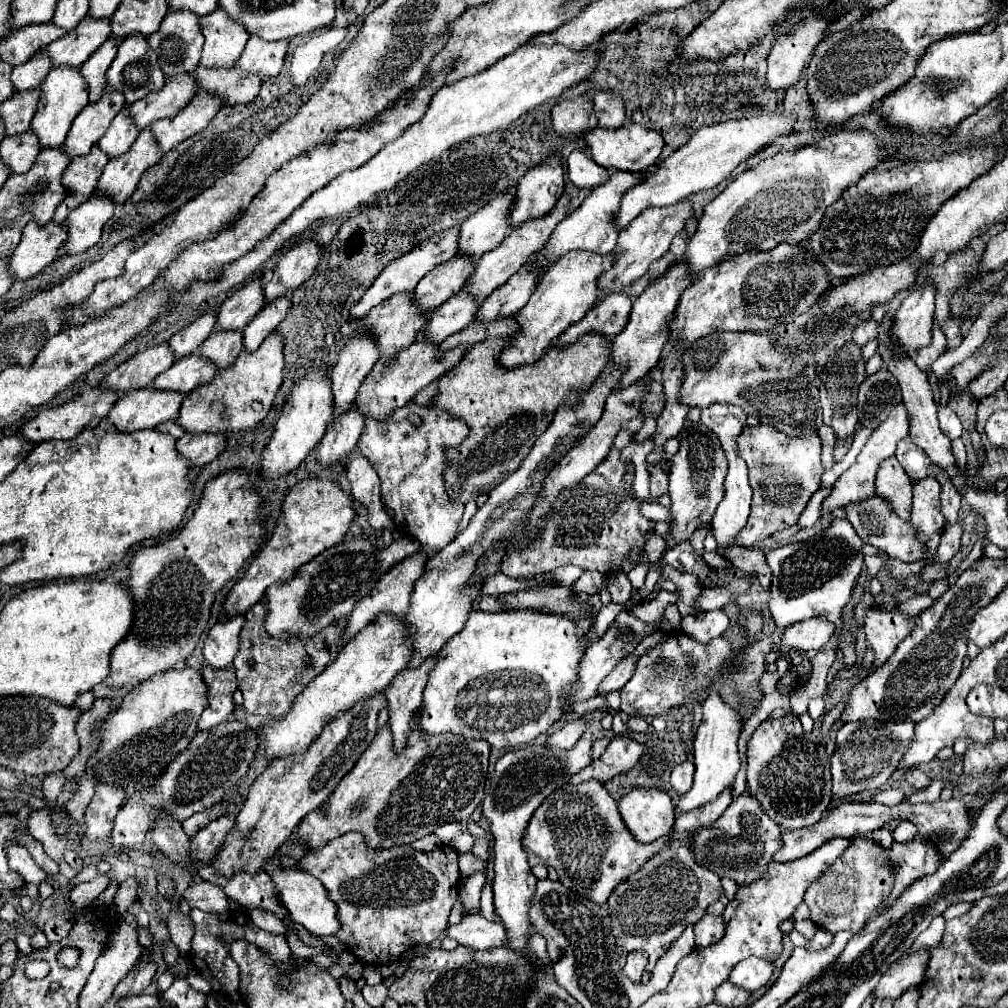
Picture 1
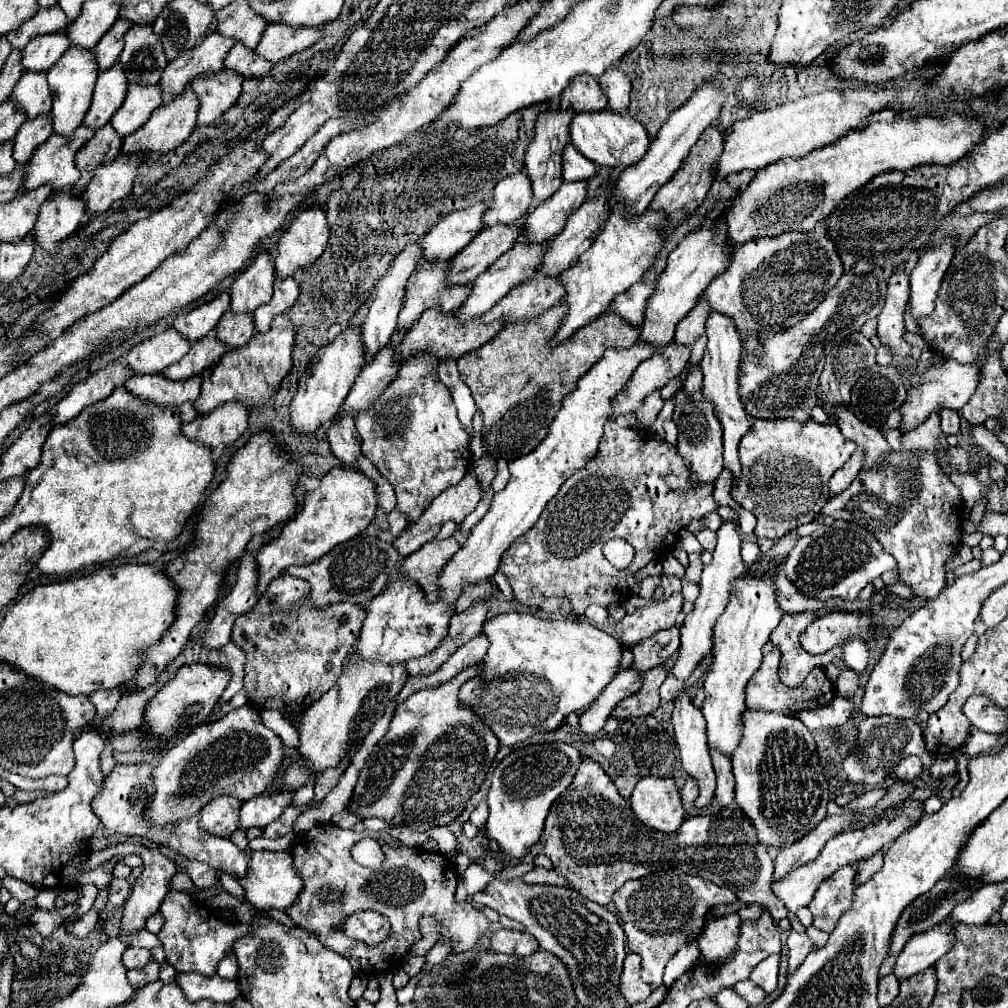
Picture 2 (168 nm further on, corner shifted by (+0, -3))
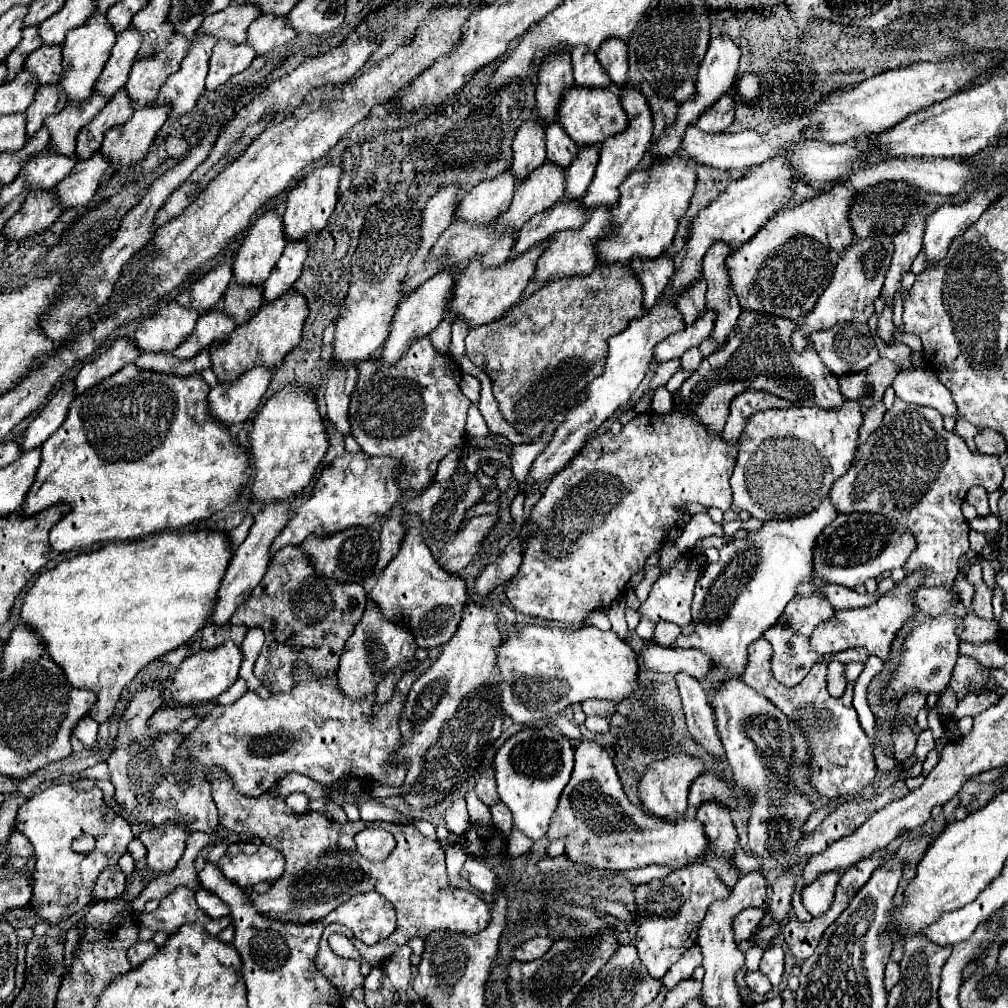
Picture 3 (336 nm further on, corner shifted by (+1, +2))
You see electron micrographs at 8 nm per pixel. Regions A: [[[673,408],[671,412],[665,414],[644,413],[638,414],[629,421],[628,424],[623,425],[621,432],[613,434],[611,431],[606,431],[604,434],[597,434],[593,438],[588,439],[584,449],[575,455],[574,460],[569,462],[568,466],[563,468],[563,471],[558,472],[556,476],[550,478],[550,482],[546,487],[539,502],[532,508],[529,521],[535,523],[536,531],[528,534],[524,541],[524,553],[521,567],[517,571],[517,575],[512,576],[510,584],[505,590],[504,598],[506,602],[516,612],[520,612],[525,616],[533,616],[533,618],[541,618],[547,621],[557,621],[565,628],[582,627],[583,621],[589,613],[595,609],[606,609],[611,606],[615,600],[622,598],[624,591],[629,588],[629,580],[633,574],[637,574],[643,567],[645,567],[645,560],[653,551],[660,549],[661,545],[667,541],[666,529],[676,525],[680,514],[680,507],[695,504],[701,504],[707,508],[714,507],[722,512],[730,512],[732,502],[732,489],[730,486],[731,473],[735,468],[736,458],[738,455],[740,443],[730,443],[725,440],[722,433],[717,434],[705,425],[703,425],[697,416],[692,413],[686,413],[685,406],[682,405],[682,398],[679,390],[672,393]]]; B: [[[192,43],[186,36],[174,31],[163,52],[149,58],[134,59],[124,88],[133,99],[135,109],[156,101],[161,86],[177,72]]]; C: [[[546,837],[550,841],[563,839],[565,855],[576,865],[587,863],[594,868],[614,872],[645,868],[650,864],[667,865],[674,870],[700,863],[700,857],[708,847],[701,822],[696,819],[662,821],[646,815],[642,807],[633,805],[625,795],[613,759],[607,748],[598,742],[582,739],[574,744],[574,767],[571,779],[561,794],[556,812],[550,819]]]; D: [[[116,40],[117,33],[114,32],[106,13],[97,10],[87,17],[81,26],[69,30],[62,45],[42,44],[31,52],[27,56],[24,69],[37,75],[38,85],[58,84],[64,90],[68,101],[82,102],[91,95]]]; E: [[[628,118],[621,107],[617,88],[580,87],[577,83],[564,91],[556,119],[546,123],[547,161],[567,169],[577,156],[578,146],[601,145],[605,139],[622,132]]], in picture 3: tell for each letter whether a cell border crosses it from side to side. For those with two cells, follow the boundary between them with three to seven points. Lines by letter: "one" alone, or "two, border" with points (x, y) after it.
A: one
B: one
C: one
D: two, border (62, 45), (62, 71), (58, 83)
E: two, border (556, 119), (564, 131), (578, 145)

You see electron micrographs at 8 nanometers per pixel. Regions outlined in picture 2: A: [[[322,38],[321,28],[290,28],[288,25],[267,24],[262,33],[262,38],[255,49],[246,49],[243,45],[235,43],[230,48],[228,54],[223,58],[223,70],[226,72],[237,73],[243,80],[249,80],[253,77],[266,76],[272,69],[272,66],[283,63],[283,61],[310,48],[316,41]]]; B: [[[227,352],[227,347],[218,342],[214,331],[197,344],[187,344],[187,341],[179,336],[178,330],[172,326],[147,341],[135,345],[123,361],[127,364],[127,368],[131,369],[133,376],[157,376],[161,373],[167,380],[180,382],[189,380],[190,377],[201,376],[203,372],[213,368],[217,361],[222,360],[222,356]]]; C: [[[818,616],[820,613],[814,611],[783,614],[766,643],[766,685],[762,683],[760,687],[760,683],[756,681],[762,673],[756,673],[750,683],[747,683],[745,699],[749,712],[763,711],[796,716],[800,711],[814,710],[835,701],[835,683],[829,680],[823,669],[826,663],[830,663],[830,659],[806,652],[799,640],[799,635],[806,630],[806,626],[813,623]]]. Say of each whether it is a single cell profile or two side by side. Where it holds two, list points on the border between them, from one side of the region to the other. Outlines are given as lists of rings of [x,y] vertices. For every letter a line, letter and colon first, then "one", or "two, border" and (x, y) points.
A: two, border (253, 49), (263, 57), (273, 65)
B: two, border (191, 344), (189, 349), (178, 360), (170, 364), (161, 373)
C: two, border (768, 640), (780, 651), (777, 675), (788, 686), (799, 684), (814, 667), (823, 667)

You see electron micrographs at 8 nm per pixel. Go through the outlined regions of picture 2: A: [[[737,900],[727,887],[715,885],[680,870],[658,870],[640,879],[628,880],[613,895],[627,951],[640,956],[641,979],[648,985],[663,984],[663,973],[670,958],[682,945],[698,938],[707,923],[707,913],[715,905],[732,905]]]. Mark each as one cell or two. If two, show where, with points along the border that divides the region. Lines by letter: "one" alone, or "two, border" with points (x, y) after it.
A: one

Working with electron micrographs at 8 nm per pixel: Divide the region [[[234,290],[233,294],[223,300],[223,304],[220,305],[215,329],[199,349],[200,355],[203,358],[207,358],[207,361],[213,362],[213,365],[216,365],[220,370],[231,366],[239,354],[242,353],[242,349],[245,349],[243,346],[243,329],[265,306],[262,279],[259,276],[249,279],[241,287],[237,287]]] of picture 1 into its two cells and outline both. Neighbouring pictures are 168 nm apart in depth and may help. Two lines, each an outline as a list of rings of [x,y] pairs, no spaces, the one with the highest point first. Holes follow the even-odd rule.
[[[259,276],[249,279],[234,290],[219,307],[215,329],[243,331],[265,306],[262,279]]]
[[[214,329],[210,337],[200,346],[199,353],[207,361],[213,362],[220,370],[228,368],[242,353],[243,331]]]

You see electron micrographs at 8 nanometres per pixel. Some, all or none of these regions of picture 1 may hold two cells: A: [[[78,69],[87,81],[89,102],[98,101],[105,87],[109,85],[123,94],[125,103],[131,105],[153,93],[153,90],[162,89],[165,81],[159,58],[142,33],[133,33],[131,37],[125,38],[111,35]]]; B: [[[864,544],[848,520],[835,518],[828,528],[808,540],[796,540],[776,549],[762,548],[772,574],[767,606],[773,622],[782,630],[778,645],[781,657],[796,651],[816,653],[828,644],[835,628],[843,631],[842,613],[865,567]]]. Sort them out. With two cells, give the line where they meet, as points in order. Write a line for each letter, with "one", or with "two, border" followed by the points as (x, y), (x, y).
A: two, border (124, 38), (117, 46), (115, 56), (107, 68), (105, 74), (107, 84)
B: two, border (835, 627), (824, 617), (812, 616), (797, 621), (782, 630)

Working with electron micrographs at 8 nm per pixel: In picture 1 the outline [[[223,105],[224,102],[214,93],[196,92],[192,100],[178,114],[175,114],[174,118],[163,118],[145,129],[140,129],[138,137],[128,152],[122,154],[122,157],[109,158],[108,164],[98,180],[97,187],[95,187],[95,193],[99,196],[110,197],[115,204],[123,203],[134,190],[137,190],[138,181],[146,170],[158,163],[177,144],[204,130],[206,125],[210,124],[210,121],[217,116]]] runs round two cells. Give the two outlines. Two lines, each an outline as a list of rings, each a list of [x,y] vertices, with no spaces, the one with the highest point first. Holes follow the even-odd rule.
[[[196,92],[192,100],[175,114],[174,118],[163,118],[150,125],[152,136],[158,141],[163,155],[180,142],[204,130],[223,105],[224,102],[214,93]]]
[[[151,127],[140,129],[128,152],[122,154],[122,157],[109,158],[95,187],[95,193],[110,197],[115,204],[123,203],[137,190],[142,174],[163,157],[158,141],[152,136]]]

